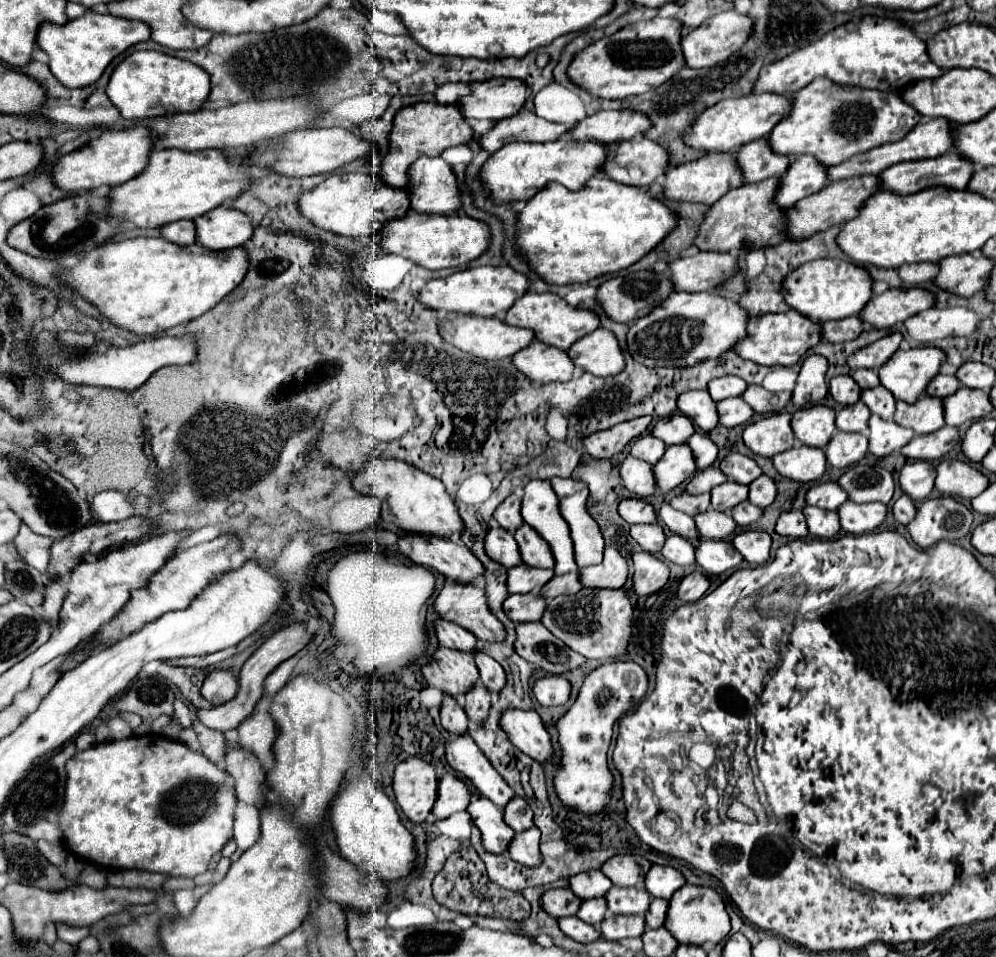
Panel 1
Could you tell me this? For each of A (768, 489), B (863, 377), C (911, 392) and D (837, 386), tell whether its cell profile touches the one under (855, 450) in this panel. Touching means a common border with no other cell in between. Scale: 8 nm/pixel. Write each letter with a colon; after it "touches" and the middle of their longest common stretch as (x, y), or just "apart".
A: apart
B: apart
C: apart
D: apart

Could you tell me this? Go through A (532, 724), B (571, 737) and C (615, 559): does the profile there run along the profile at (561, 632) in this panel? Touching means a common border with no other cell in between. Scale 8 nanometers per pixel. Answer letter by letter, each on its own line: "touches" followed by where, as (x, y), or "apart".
A: apart
B: touches (611, 659)
C: touches (602, 588)

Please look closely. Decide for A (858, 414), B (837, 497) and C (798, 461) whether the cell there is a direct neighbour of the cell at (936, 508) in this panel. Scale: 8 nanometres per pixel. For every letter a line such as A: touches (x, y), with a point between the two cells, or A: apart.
A: apart
B: apart
C: apart

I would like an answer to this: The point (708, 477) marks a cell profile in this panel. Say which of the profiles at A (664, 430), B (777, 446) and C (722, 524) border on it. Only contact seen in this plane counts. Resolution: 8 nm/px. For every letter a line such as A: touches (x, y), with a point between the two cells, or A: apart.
A: apart
B: apart
C: apart

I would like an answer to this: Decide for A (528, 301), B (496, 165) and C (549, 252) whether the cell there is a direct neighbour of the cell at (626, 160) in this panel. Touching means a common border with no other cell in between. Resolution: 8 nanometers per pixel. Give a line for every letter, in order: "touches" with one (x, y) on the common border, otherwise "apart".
A: apart
B: touches (605, 160)
C: touches (618, 182)

